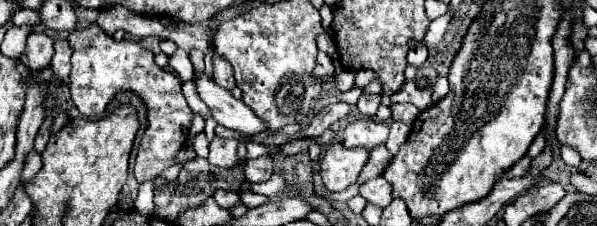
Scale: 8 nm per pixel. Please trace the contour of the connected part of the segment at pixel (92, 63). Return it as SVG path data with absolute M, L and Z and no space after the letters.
M95 23L85 29L71 31L69 45L73 49L71 99L75 107L85 117L101 115L107 103L115 97L115 93L135 91L147 103L149 119L149 127L141 139L139 153L135 159L135 177L139 183L143 183L145 179L155 179L165 169L169 169L175 163L177 153L185 147L193 115L181 93L181 81L167 69L157 67L153 53L149 49L143 49L139 43L133 41L113 41Z

